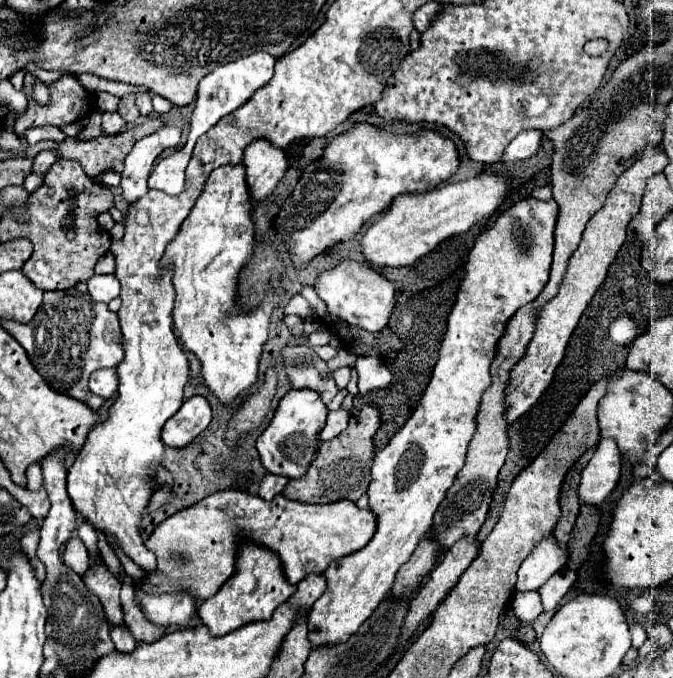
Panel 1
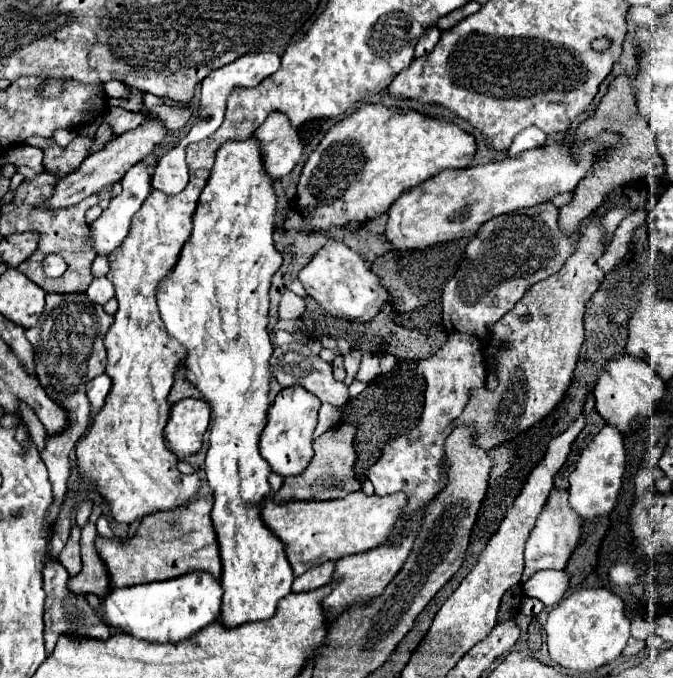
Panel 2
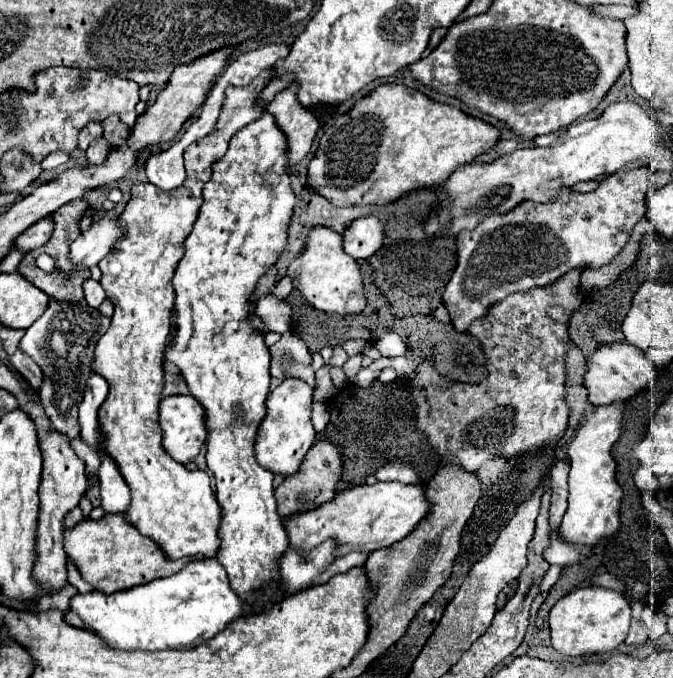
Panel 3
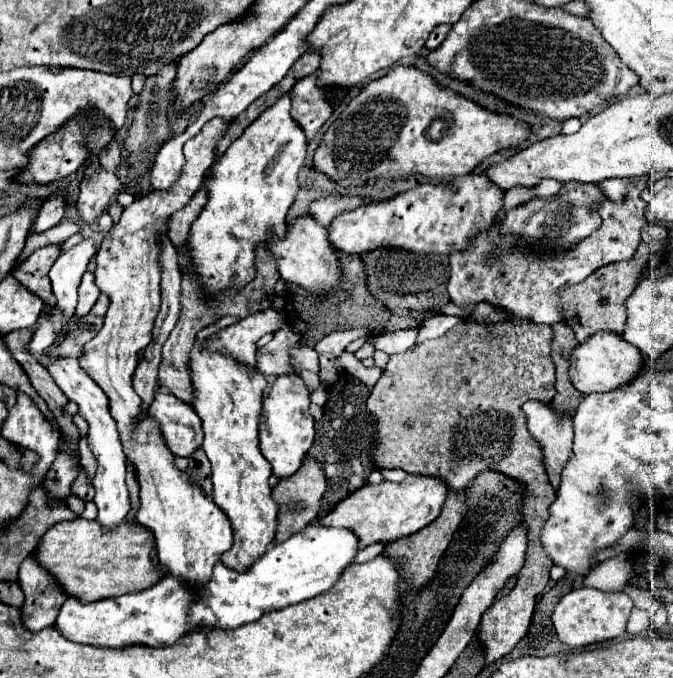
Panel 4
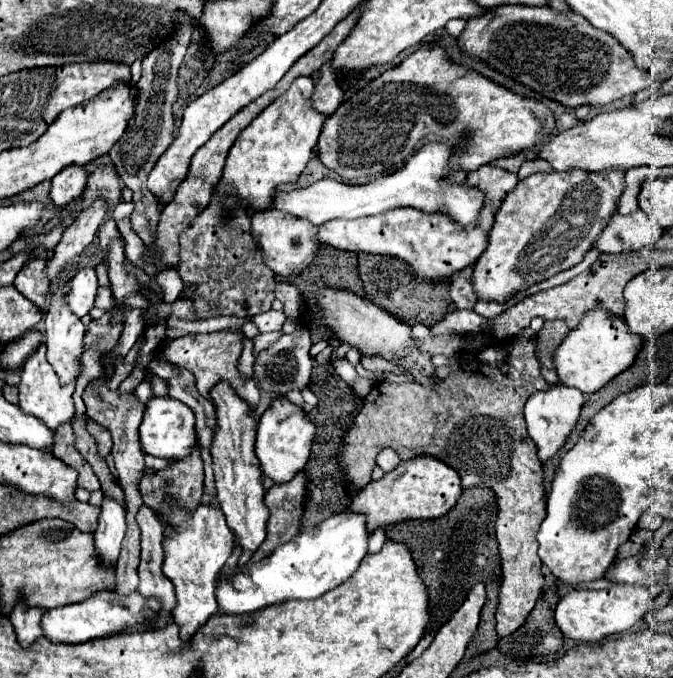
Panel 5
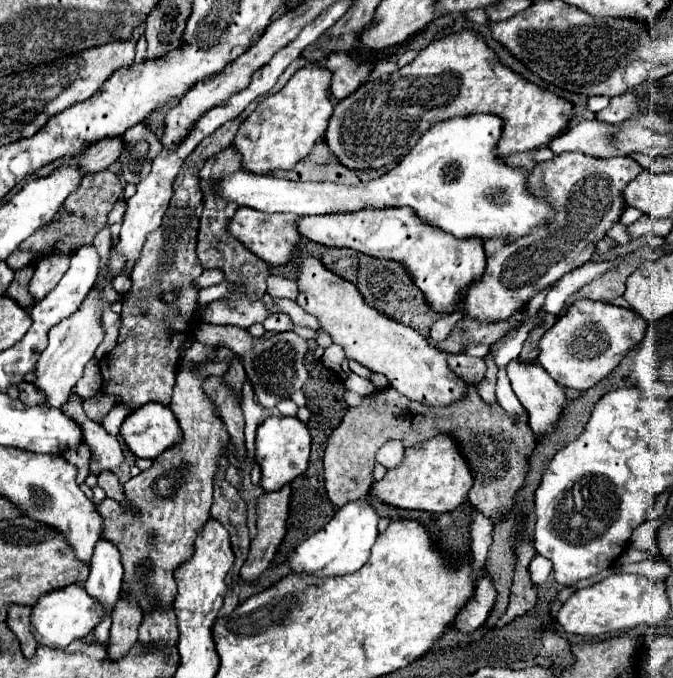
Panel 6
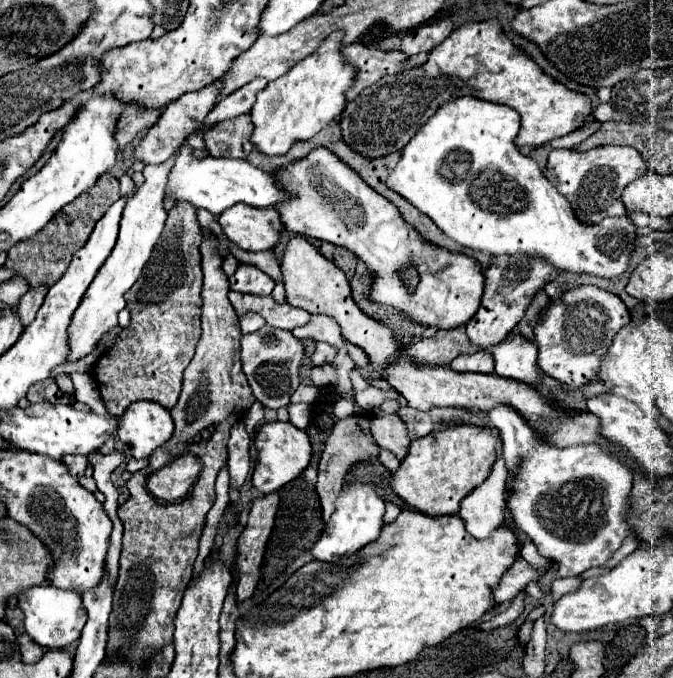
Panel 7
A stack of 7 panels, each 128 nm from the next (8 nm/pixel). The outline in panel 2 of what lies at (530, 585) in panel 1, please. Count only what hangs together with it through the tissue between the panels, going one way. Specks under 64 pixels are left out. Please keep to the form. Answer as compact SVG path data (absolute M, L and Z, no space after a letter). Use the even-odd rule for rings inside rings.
M552 490L548 506L540 514L528 542L526 542L526 552L524 552L524 572L522 572L522 584L532 578L540 570L562 570L568 564L570 554L574 552L578 538L580 538L580 516L576 512L570 512L568 504L568 492L566 490Z

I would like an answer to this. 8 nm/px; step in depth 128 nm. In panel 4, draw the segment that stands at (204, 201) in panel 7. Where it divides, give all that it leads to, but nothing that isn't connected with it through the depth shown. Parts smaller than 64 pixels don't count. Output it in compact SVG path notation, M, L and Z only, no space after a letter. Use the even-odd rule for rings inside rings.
M324 196L322 200L318 202L312 202L310 204L310 214L316 222L320 222L322 226L328 226L338 214L342 212L348 212L348 210L356 210L358 206L362 206L364 200L354 196L354 198L348 198L348 196Z

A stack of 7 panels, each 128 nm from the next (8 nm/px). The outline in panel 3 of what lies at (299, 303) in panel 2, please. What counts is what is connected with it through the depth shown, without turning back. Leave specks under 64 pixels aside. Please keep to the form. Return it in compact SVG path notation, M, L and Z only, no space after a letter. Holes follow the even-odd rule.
M274 294L262 296L256 304L256 316L260 316L270 330L276 332L286 332L290 328L290 318L292 318L292 308L284 298L278 298Z

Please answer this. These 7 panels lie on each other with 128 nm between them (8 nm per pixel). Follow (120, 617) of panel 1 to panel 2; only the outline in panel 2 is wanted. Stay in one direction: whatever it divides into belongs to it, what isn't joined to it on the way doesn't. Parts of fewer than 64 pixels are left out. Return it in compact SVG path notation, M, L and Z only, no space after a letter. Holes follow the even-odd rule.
M86 524L82 530L82 564L84 568L80 570L80 574L70 578L70 590L74 590L76 594L96 594L96 596L104 596L108 594L110 588L110 574L108 568L104 564L104 560L100 558L98 550L96 550L96 526L94 524Z

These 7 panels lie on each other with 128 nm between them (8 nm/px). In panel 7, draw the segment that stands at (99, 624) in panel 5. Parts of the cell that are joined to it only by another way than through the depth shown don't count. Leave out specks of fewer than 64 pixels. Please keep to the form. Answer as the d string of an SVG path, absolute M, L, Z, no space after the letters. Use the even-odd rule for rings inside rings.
M40 584L24 590L18 598L18 606L26 614L26 632L28 636L44 648L66 648L80 638L80 632L86 624L86 608L82 596L72 590L58 590L50 584Z

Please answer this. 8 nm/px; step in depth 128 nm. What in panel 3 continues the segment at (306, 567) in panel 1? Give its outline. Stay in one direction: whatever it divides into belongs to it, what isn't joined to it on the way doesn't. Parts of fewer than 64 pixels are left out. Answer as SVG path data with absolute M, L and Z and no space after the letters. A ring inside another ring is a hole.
M376 482L374 486L354 486L340 492L334 500L324 502L322 506L298 512L296 516L288 516L284 520L284 528L288 532L288 540L292 548L300 548L300 552L308 552L308 548L316 548L324 540L336 540L338 546L348 546L350 550L374 552L380 548L388 548L390 544L408 536L416 524L426 516L428 500L424 488L400 482ZM106 514L98 522L94 520L80 522L76 528L66 530L64 548L66 548L68 560L72 560L78 566L82 578L90 582L98 592L104 592L104 594L146 584L156 578L172 576L188 564L188 560L184 558L168 560L162 554L162 548L154 540L142 536L134 528L134 524L130 524L124 518L124 514Z

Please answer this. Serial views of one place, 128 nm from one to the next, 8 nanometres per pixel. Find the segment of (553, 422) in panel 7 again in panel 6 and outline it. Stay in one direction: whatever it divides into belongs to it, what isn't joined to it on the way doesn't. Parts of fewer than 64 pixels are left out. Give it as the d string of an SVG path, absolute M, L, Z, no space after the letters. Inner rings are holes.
M304 256L296 284L300 290L298 304L318 318L320 328L332 336L332 342L344 348L346 358L364 364L372 372L386 374L390 386L406 398L430 406L448 406L466 394L466 382L450 372L444 352L410 326L368 306L354 284L326 270L320 260Z

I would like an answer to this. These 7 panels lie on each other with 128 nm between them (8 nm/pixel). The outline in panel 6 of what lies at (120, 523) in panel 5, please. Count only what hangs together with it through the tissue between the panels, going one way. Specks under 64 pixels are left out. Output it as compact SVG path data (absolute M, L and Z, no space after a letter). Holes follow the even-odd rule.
M102 540L96 544L94 554L92 554L92 564L90 564L90 576L84 584L86 592L104 602L108 608L112 608L118 600L118 592L122 588L122 562L120 562L120 550L108 542Z

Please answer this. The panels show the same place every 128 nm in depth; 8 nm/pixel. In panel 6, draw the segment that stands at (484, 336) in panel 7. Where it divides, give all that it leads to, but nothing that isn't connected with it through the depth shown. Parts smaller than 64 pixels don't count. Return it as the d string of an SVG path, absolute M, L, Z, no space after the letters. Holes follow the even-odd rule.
M566 152L550 162L536 164L530 172L528 190L554 206L554 222L532 228L528 236L514 242L494 238L494 252L486 252L484 274L468 288L466 316L484 322L508 320L514 312L522 310L536 292L560 280L566 272L586 264L594 254L596 240L620 220L624 210L622 192L640 170L642 166L632 158L598 160L580 152Z

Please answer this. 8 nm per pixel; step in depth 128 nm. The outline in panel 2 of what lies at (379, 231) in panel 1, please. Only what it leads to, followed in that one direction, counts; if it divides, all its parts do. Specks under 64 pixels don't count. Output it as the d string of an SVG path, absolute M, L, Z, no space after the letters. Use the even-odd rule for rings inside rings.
M602 132L598 140L580 148L578 158L568 152L568 142L560 146L542 146L528 150L516 158L472 166L464 170L446 170L422 184L406 190L388 210L388 222L382 236L390 242L394 252L424 250L428 246L450 242L456 238L470 238L490 218L536 206L552 200L558 192L570 192L592 170L592 164L606 152L608 146L620 142L620 134Z

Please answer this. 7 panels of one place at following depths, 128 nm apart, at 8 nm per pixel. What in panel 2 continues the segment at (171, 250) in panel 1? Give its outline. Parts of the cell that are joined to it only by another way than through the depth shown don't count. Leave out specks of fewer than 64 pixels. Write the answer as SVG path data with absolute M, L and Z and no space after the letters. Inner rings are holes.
M248 138L244 142L226 142L220 150L218 150L218 156L216 156L216 162L212 166L212 172L210 172L210 178L198 198L198 208L192 216L192 232L190 232L190 238L186 240L184 248L180 250L180 256L172 268L172 272L168 274L168 278L164 278L158 286L158 294L156 294L156 300L158 300L158 308L160 308L160 316L164 320L164 326L168 330L170 336L174 336L180 344L184 344L184 348L188 350L188 356L186 356L186 376L188 380L202 392L204 400L212 406L212 426L210 426L210 436L208 436L208 452L206 452L206 464L204 464L204 472L206 472L206 480L214 492L214 508L212 508L212 522L214 522L214 528L216 528L216 534L218 534L218 542L220 542L220 558L222 558L222 588L224 588L224 600L222 600L222 606L220 606L220 616L218 616L218 622L224 626L224 628L232 628L232 626L240 626L240 624L246 624L246 622L254 622L254 620L268 620L274 612L276 612L276 604L280 598L284 598L286 594L290 594L292 590L292 582L294 582L294 574L292 574L292 568L288 564L288 558L286 558L286 552L284 552L284 544L280 544L280 540L264 526L262 518L260 518L260 504L264 502L266 494L270 492L270 484L268 484L268 474L270 474L270 466L268 462L260 456L258 452L258 438L260 438L260 432L264 430L266 426L266 412L268 412L268 384L270 384L270 356L272 356L272 344L270 344L270 338L268 338L268 332L266 332L266 324L268 324L268 304L270 304L270 278L274 276L274 272L280 268L282 264L282 256L280 252L274 248L274 240L272 240L272 234L274 234L274 218L276 218L276 194L274 194L274 188L272 188L272 180L270 176L264 172L264 166L262 166L262 156L260 156L260 144L256 142L256 138Z

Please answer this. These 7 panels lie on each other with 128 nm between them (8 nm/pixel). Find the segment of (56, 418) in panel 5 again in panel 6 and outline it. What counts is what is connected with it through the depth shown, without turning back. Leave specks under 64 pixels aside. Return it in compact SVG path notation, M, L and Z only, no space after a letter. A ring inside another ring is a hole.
M108 276L102 278L100 286L94 286L90 296L86 298L86 302L82 304L82 308L72 314L70 318L62 320L60 324L56 324L50 334L48 334L48 346L44 348L44 352L40 354L40 360L36 362L34 368L34 386L40 388L40 392L44 392L46 400L44 404L50 408L62 408L62 404L70 398L70 390L74 388L74 384L82 378L84 366L90 358L94 358L94 350L98 348L98 344L104 338L104 328L102 328L102 310L108 306L104 300L104 286L108 284Z

